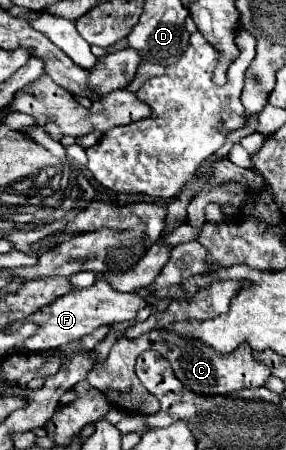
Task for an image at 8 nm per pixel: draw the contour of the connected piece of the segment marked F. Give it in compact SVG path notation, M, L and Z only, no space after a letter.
M96 279L94 285L90 285L86 289L66 293L60 299L52 301L48 307L42 307L40 311L32 313L28 317L28 321L36 323L38 331L30 339L26 339L20 347L16 347L16 351L26 351L28 349L28 351L36 351L36 353L46 353L46 351L56 349L56 347L60 347L64 343L78 341L84 335L90 335L92 331L96 331L98 327L132 321L136 317L136 313L140 309L144 309L144 307L148 307L148 303L136 291L130 291L130 293L116 291L104 279Z

